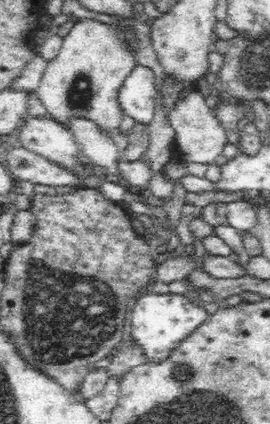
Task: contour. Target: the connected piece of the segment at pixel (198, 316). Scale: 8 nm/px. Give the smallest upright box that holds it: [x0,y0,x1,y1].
[129,292,210,364]

